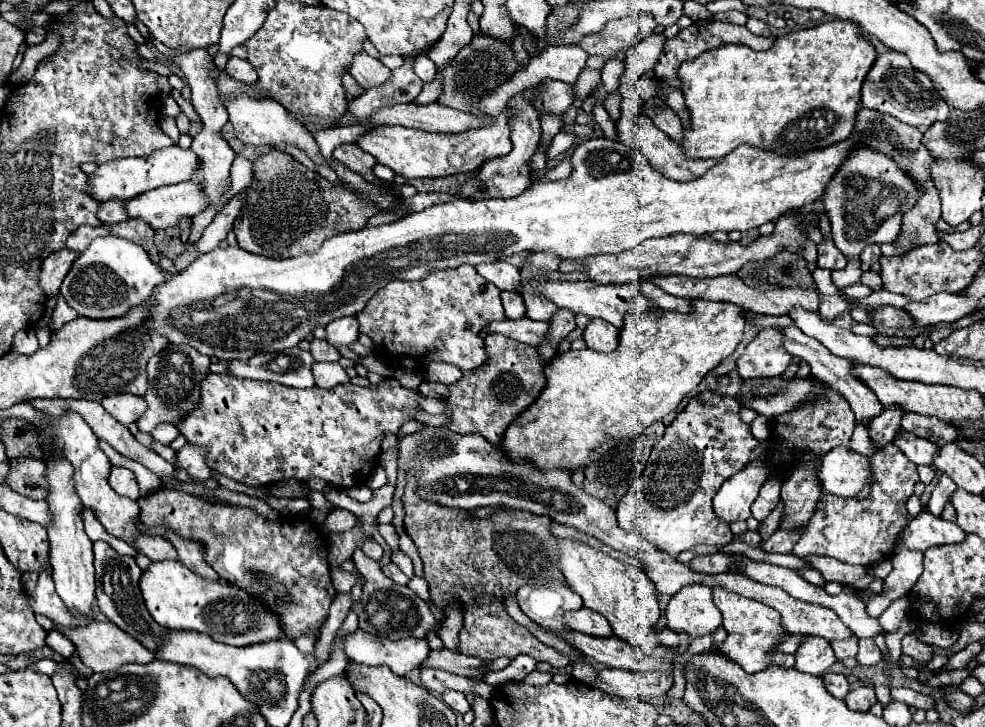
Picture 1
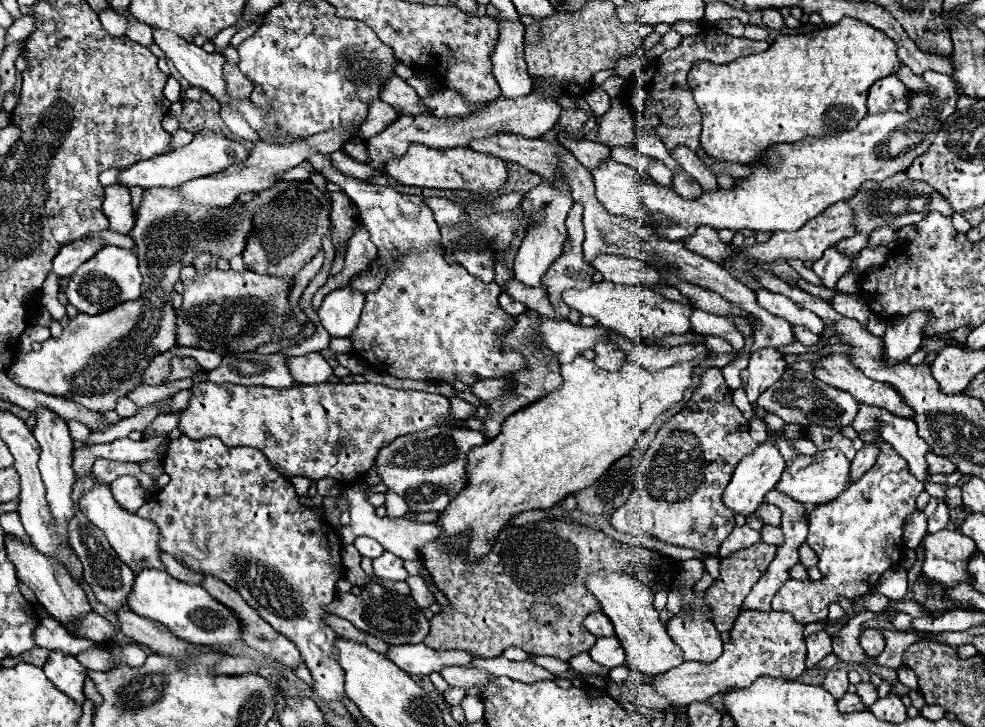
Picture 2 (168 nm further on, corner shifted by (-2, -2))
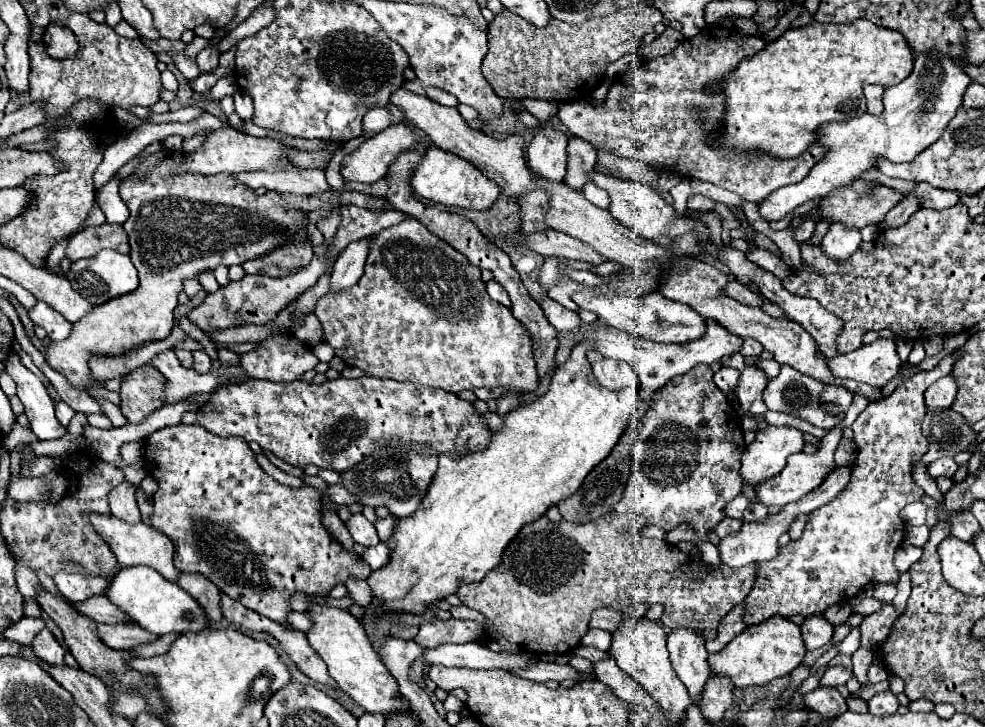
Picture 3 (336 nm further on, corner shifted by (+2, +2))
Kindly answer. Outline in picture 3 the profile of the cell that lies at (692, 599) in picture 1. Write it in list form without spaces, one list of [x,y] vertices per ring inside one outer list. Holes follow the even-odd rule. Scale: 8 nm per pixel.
[[[674,628],[668,634],[668,652],[672,666],[694,702],[700,700],[700,692],[708,680],[708,652],[704,644],[706,638],[696,628]]]

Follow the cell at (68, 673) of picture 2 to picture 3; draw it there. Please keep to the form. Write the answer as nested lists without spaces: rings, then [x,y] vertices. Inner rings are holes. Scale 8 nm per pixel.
[[[44,628],[36,636],[32,650],[34,650],[36,658],[46,662],[48,666],[64,666],[64,648],[58,644],[58,640],[54,638],[54,634],[48,628]]]

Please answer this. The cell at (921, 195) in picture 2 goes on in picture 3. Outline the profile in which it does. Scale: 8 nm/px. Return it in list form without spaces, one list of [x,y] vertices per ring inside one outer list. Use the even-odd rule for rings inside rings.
[[[916,182],[910,194],[914,198],[918,198],[920,208],[946,210],[946,208],[952,208],[958,202],[958,194],[956,192],[944,192],[940,188],[932,188],[930,184],[924,184],[924,182]]]

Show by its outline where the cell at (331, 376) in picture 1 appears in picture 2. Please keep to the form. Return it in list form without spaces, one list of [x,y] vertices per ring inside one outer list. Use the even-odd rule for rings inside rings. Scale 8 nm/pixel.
[[[318,352],[288,358],[286,364],[296,384],[322,384],[334,374],[330,364]]]

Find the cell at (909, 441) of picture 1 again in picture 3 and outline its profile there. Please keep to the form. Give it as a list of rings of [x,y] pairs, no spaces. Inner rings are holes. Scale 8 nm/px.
[[[940,458],[940,460],[936,460],[936,462],[932,462],[928,466],[928,472],[930,472],[932,478],[938,478],[938,476],[952,478],[954,472],[956,472],[956,468],[958,468],[958,464],[954,462],[954,458]]]

